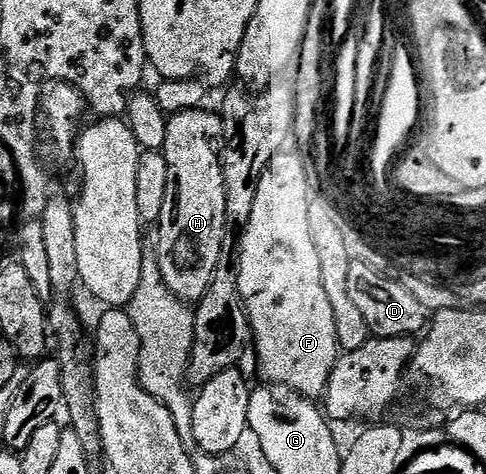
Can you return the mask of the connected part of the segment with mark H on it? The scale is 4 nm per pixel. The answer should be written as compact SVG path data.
M206 108L172 113L162 153L169 164L169 188L157 223L157 261L163 283L182 302L197 304L207 295L225 244L225 176L221 157L223 119Z

